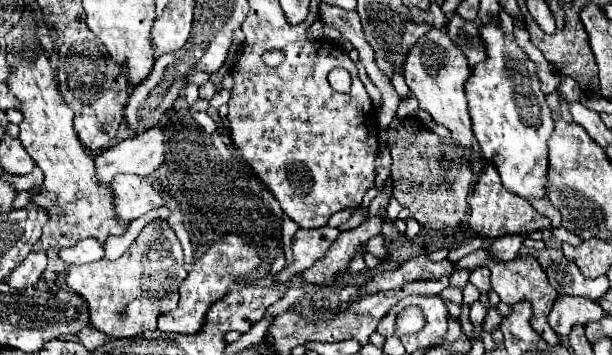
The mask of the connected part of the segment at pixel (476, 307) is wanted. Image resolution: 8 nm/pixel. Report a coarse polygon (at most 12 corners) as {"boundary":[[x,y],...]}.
{"boundary":[[478,299],[470,307],[470,319],[476,335],[486,315],[486,305]]}

